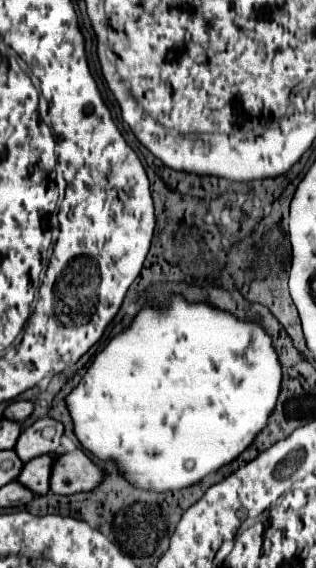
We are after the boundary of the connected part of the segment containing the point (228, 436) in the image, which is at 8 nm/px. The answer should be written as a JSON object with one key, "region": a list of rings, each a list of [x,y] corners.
{"region":[[[173,297],[169,301],[169,309],[159,309],[159,307],[141,309],[135,321],[131,323],[131,327],[109,341],[109,345],[93,359],[81,383],[67,397],[67,405],[75,421],[75,433],[85,449],[93,451],[99,459],[115,459],[121,465],[125,479],[137,485],[139,489],[167,491],[167,489],[183,489],[193,483],[199,483],[203,477],[207,477],[209,473],[215,473],[219,467],[231,463],[241,451],[245,451],[249,443],[255,439],[255,435],[267,425],[267,417],[271,415],[279,397],[279,387],[281,387],[279,359],[271,345],[271,337],[261,329],[261,325],[239,321],[231,313],[213,309],[211,305],[205,305],[205,303],[191,305],[183,297]]]}

